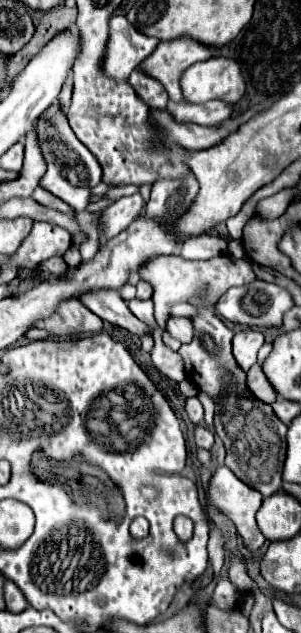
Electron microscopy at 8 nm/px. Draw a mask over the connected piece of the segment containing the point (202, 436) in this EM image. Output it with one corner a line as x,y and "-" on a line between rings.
195,425
195,443
197,443
197,447
211,449
213,447
213,431
203,425

